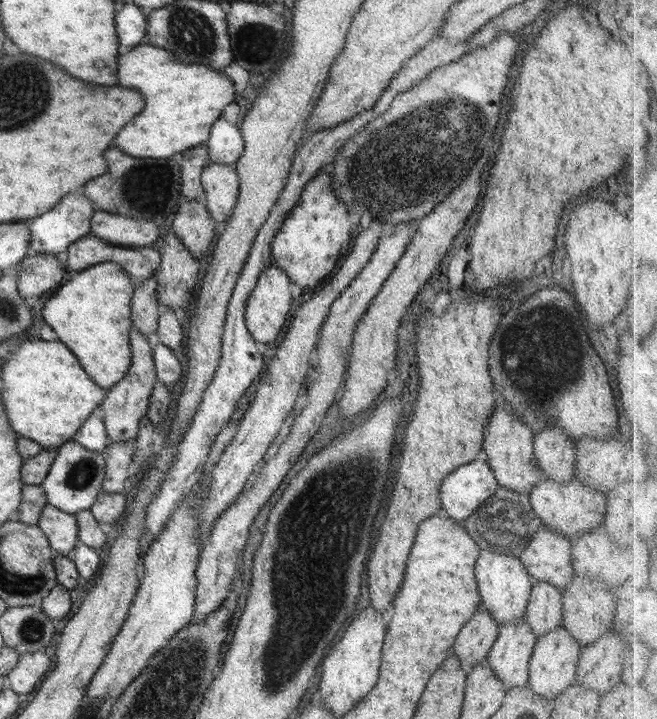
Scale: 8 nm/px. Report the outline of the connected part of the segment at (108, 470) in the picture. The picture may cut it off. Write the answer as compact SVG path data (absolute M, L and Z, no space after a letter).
M130 441L110 442L104 450L105 481L102 490L109 493L124 493L124 484L130 476L128 467L133 461L134 443Z

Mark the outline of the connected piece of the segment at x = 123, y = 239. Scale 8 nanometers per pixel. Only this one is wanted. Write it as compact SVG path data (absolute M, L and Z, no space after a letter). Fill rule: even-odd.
M104 210L92 215L91 234L104 242L128 248L150 247L160 236L155 220L110 214Z

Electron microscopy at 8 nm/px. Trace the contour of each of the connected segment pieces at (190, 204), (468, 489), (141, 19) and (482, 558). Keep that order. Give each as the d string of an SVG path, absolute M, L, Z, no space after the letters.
M183 199L172 222L172 231L192 256L203 256L214 240L214 224L204 201Z
M470 461L459 466L440 485L442 514L464 523L498 487L487 461Z
M132 1L125 2L120 11L116 11L116 34L122 46L135 47L142 45L146 40L147 11L136 6Z
M480 549L480 555L475 564L475 578L481 603L492 613L498 626L525 617L534 582L517 555L498 554L492 549Z

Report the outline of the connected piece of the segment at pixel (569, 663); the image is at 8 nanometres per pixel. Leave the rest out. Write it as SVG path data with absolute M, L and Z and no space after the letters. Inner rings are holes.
M562 625L552 632L538 637L529 660L528 685L530 685L530 689L544 699L555 699L565 688L574 684L580 650L582 650L582 646L579 641L572 638L570 631Z

